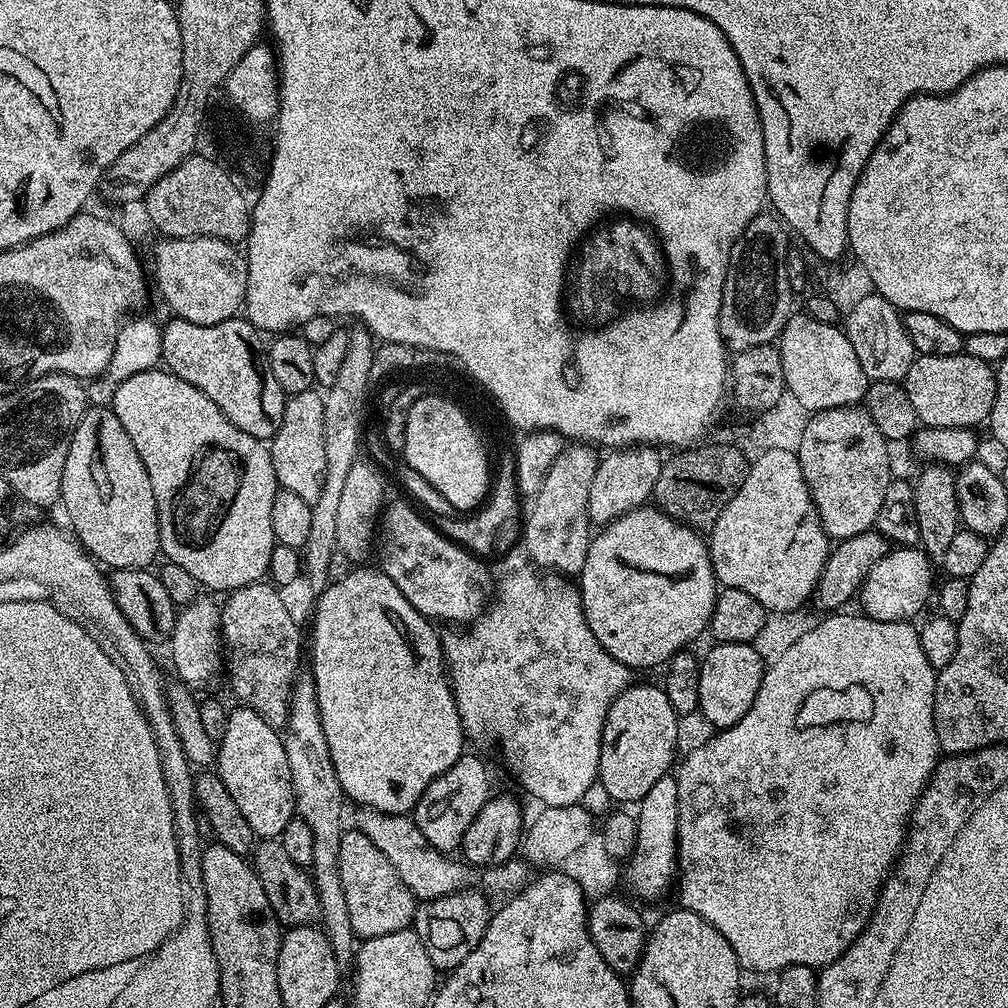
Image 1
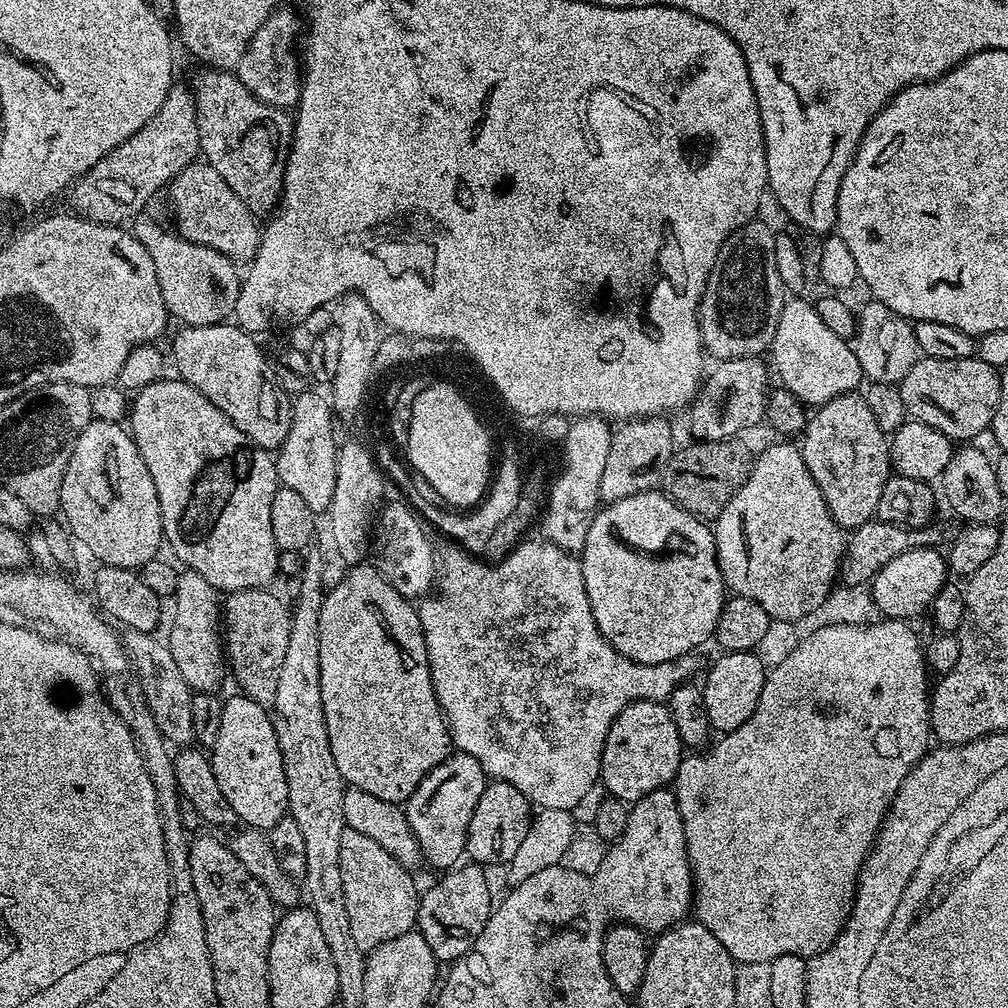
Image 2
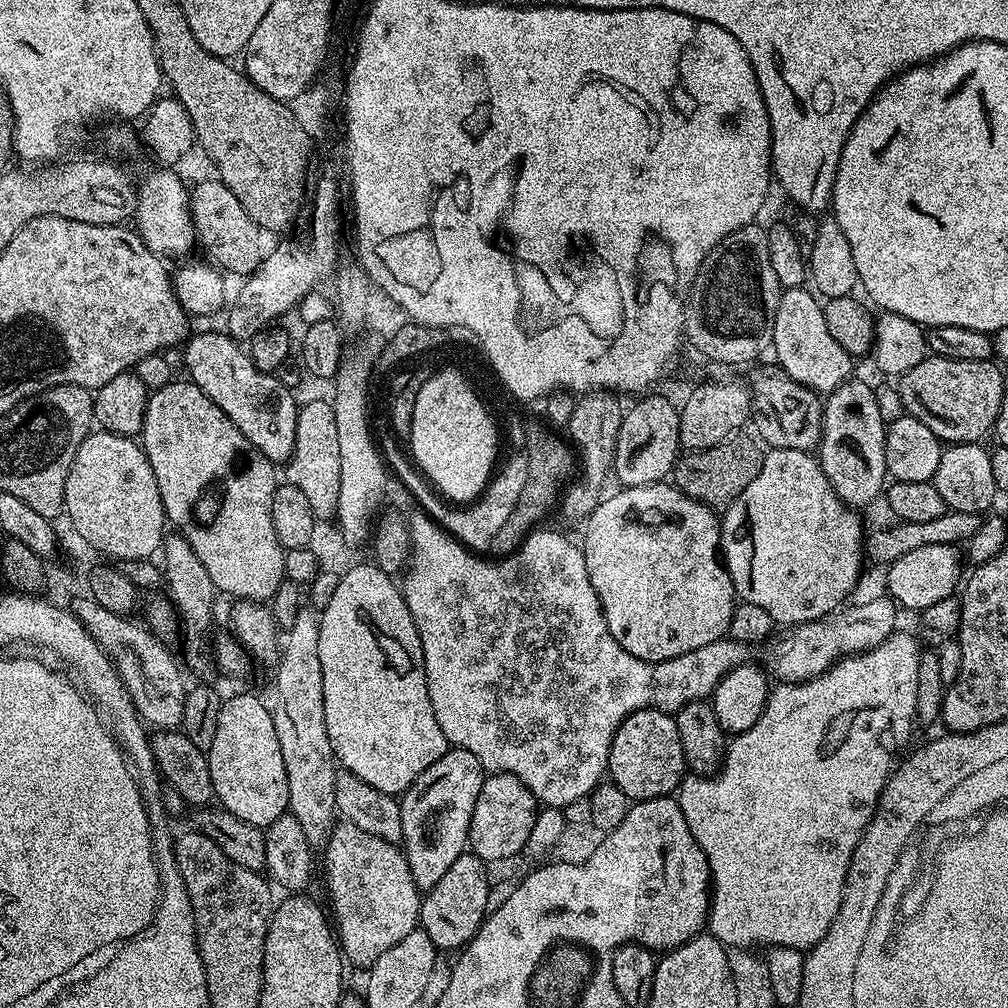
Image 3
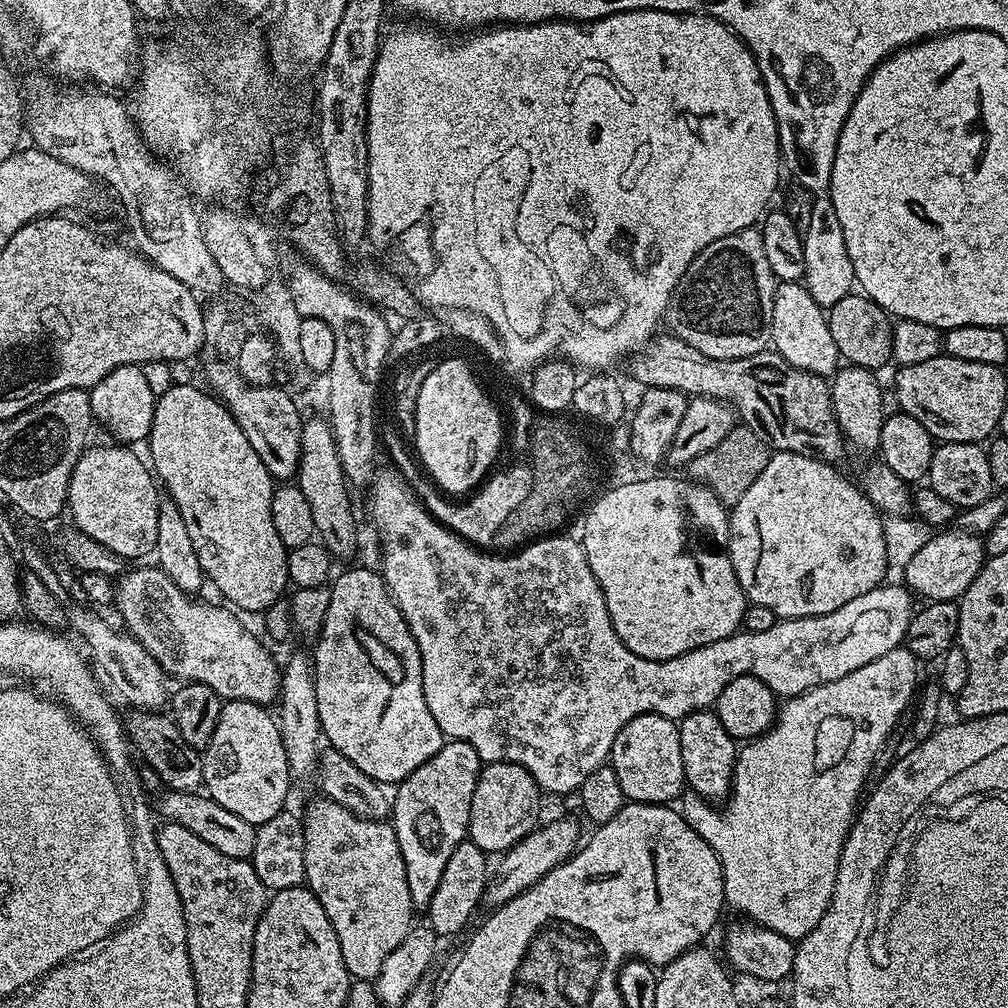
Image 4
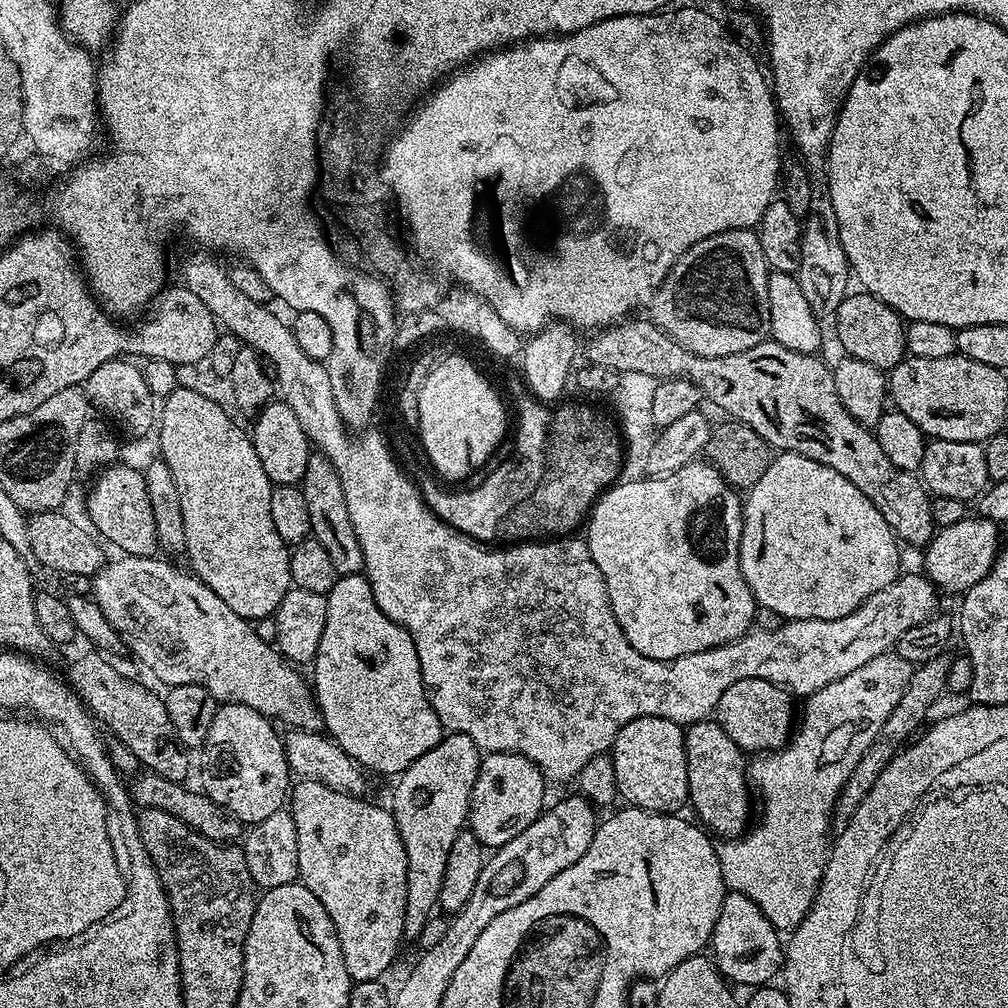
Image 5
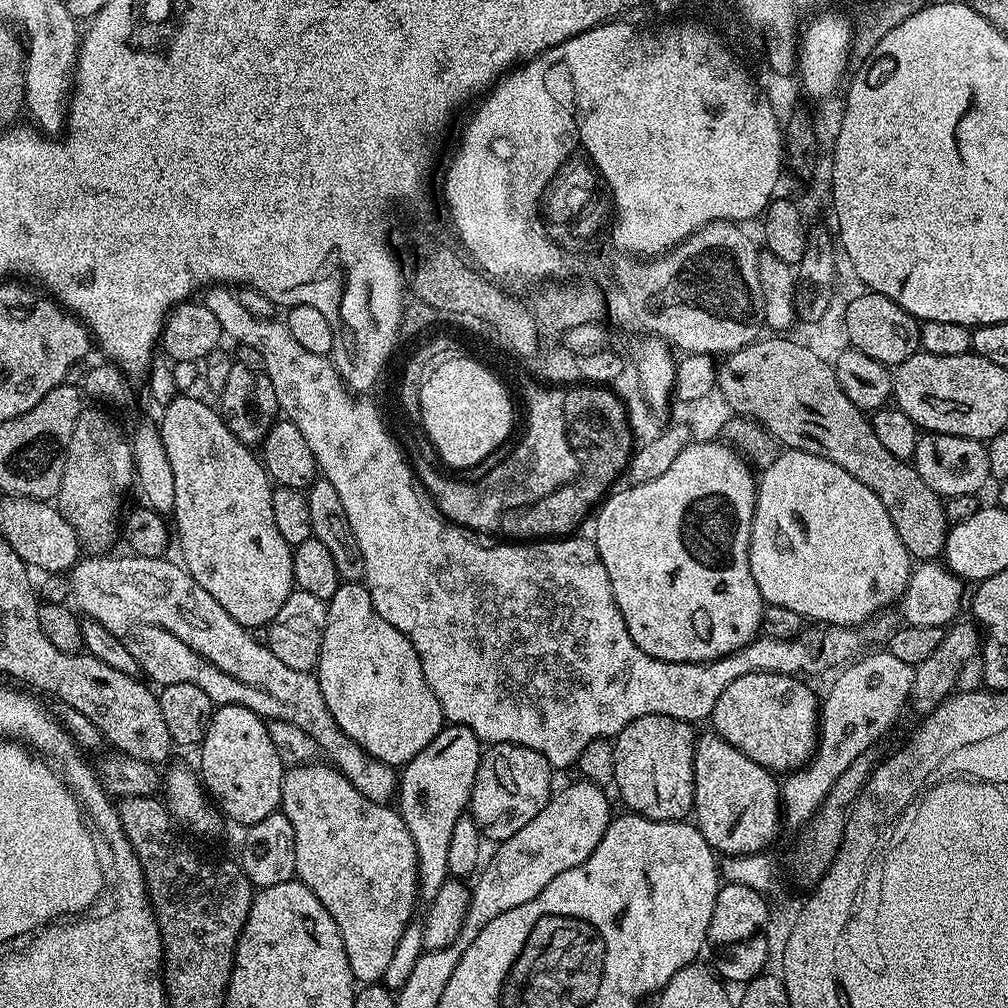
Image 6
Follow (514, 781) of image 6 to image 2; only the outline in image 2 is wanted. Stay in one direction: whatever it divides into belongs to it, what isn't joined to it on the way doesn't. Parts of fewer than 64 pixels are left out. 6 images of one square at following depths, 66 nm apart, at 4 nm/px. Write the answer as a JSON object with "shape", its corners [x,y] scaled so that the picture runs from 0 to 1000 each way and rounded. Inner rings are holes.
{"shape":[[[497,774],[481,777],[478,792],[474,792],[474,800],[470,800],[470,812],[466,812],[460,840],[463,852],[477,859],[485,859],[484,857],[503,859],[513,846],[514,839],[521,834],[529,809],[529,799],[525,798],[518,784],[510,784],[510,780]]]}

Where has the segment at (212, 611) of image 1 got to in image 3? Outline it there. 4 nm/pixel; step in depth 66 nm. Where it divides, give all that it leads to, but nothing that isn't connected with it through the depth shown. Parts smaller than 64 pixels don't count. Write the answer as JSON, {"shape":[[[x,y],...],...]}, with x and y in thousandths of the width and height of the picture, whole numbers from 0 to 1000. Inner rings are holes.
{"shape":[[[181,530],[164,531],[161,541],[161,566],[163,568],[163,579],[165,580],[166,590],[169,592],[172,602],[177,610],[177,623],[183,627],[183,655],[182,658],[187,658],[186,666],[192,670],[198,671],[194,673],[206,673],[209,667],[212,667],[212,655],[208,650],[208,631],[206,635],[206,626],[210,623],[210,602],[214,599],[214,591],[216,592],[216,584],[212,581],[212,577],[208,577],[208,569],[204,566],[204,562],[200,562],[200,558],[196,558],[196,552],[192,550],[187,535]]]}

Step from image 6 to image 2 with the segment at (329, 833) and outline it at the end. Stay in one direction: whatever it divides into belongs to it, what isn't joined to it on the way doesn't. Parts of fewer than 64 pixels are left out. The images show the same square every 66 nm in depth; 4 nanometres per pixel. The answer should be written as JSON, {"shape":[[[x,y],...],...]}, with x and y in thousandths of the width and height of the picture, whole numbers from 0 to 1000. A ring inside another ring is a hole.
{"shape":[[[342,820],[339,827],[338,842],[339,884],[343,891],[343,902],[347,909],[347,922],[351,933],[362,946],[370,944],[379,935],[387,935],[387,931],[395,931],[395,927],[403,927],[413,921],[413,912],[417,902],[417,885],[413,881],[413,873],[408,864],[400,861],[371,831],[363,831],[363,827],[355,827],[355,823]]]}

